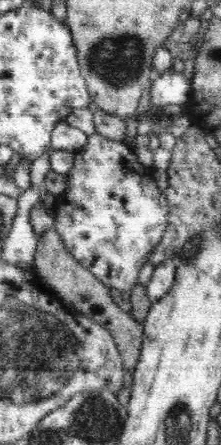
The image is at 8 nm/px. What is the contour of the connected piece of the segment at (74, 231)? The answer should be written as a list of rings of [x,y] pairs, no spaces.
[[[97,133],[89,136],[88,146],[75,152],[73,164],[74,167],[65,174],[69,182],[67,190],[55,197],[54,229],[61,236],[68,252],[88,268],[98,281],[108,288],[129,291],[138,283],[140,268],[148,262],[167,229],[168,199],[156,185],[154,177],[150,176],[155,168],[146,167],[146,174],[134,172],[130,169],[132,166],[140,166],[140,170],[144,170],[135,149],[131,149],[124,141],[109,140]]]

